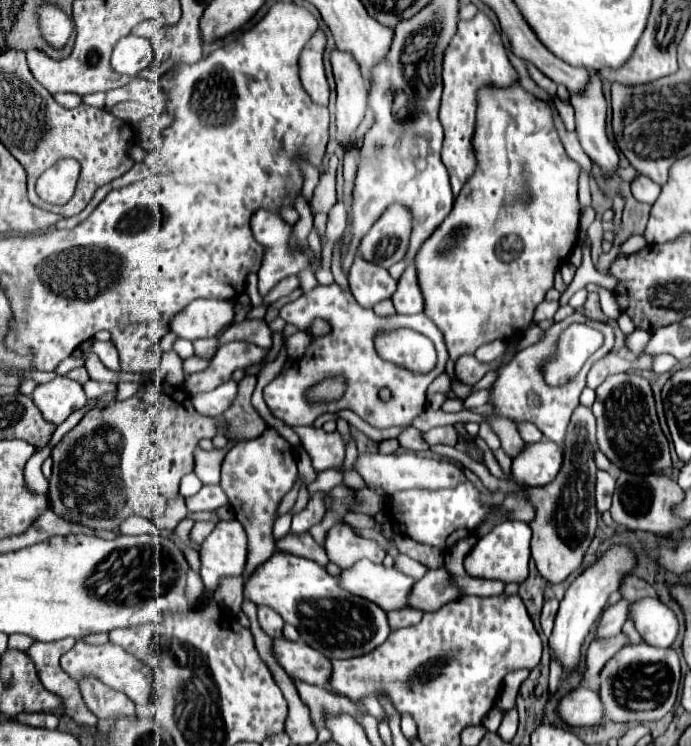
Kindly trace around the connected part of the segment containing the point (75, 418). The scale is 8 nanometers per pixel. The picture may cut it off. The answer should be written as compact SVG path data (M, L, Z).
M78 410L78 412L74 412L66 422L62 422L60 426L56 426L56 430L54 430L54 434L52 434L52 438L50 438L50 442L48 442L48 446L56 446L56 442L68 432L68 430L72 430L80 420L82 420L82 416L84 416L86 412L82 412L82 410Z

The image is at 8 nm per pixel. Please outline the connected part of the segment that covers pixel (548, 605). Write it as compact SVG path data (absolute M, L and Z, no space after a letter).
M550 598L550 600L544 602L542 614L540 614L540 624L542 624L542 632L544 632L546 636L552 634L552 626L554 626L554 618L556 618L558 606L560 606L560 602L558 602L556 598Z

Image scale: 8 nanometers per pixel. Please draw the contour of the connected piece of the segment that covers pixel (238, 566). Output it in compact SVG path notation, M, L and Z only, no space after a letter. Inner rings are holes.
M238 520L218 522L214 532L202 542L202 580L214 592L222 578L242 576L248 556L248 538Z

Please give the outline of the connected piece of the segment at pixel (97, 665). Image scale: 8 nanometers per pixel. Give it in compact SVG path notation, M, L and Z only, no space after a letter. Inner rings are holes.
M78 640L62 656L60 666L76 682L80 682L84 678L98 678L106 686L124 692L130 700L134 700L134 704L138 704L138 706L150 706L150 696L152 696L152 670L146 664L134 660L134 656L126 656L126 652L122 652L122 648L118 648L116 644L110 644L108 642L108 644L102 644L102 646L90 646L84 640Z

